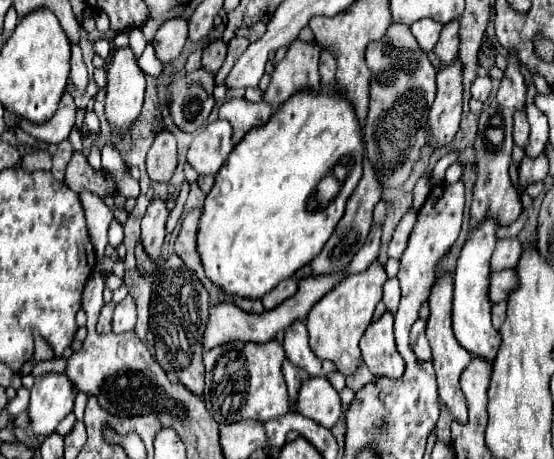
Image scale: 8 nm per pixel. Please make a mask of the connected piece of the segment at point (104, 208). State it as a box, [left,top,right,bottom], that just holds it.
[79,192,113,256]

